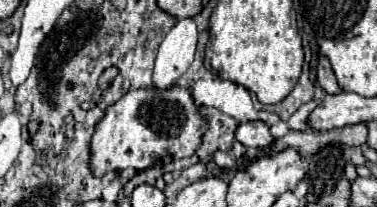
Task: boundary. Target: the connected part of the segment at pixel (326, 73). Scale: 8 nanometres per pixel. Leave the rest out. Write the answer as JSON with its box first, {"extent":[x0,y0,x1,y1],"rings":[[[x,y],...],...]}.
{"extent":[318,56,340,94],"rings":[[[322,56],[320,58],[320,62],[318,62],[318,84],[322,86],[322,90],[326,92],[326,94],[336,94],[336,92],[340,92],[340,88],[338,88],[338,84],[336,84],[336,78],[334,78],[334,72],[332,72],[332,68],[330,68],[330,62]]]}

